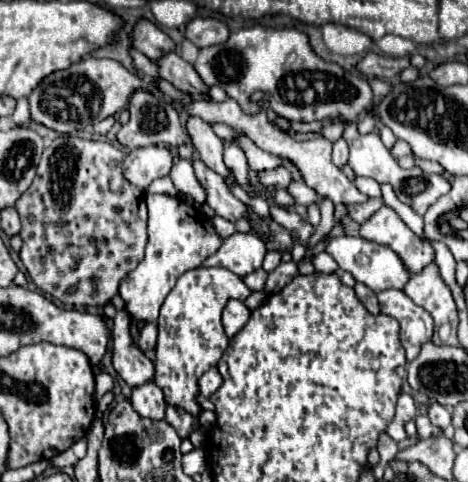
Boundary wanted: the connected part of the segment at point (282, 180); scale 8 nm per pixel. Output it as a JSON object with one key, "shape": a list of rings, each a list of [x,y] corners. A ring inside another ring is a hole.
{"shape":[[[283,166],[273,168],[273,170],[261,170],[257,172],[257,178],[263,188],[287,188],[291,182],[291,172]]]}

